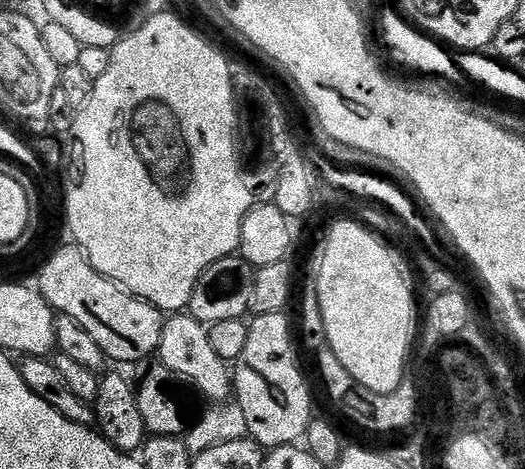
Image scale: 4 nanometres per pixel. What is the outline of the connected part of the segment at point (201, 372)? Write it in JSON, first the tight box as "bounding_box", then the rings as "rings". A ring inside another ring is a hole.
{"bounding_box":[157,315,234,403],"rings":[[[170,315],[163,320],[157,360],[167,365],[187,386],[195,385],[210,403],[226,403],[234,392],[231,366],[212,347],[207,326],[189,315]],[[187,381],[187,383],[186,383]],[[190,384],[190,385],[189,385]]]}

